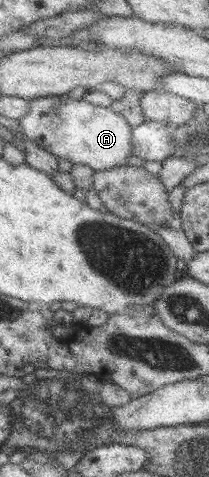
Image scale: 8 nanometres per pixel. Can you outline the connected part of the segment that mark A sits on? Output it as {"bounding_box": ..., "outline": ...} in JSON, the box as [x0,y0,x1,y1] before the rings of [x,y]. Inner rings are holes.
{"bounding_box":[18,94,131,171],"outline":[[[67,94],[46,96],[29,100],[29,112],[18,119],[24,138],[34,142],[39,148],[54,154],[58,159],[65,159],[72,164],[84,164],[94,171],[105,170],[114,166],[125,165],[131,156],[130,126],[123,117],[109,108],[93,106],[84,100],[67,98]]]}

